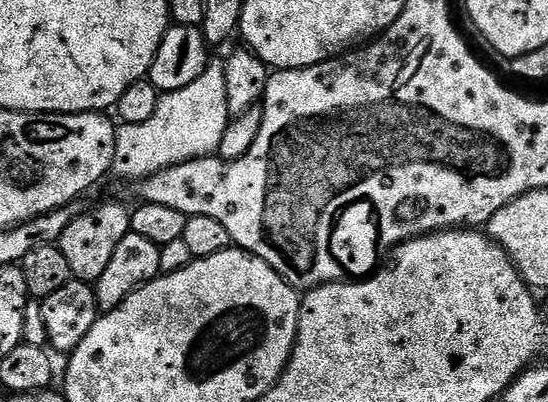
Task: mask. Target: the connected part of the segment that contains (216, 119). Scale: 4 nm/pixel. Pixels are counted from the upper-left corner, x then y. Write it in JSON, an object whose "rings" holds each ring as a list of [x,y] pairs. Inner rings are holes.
{"rings":[[[211,63],[203,75],[199,75],[195,83],[183,87],[183,91],[164,94],[151,119],[118,128],[112,172],[140,183],[172,165],[216,154],[230,120],[225,66]]]}

